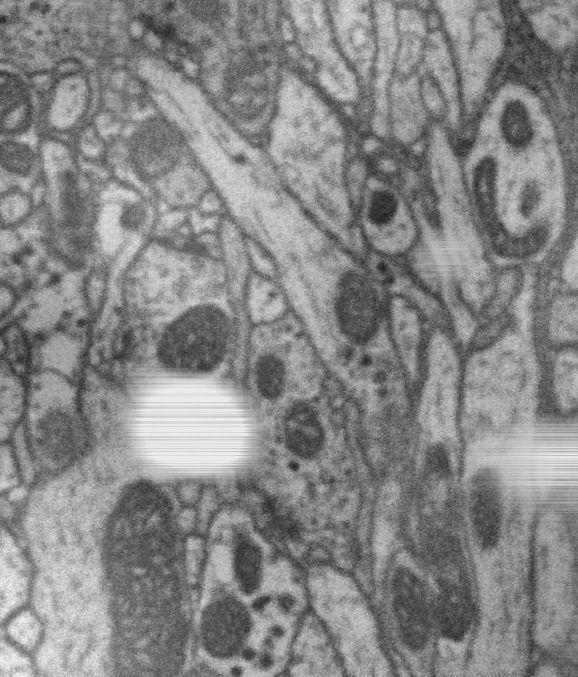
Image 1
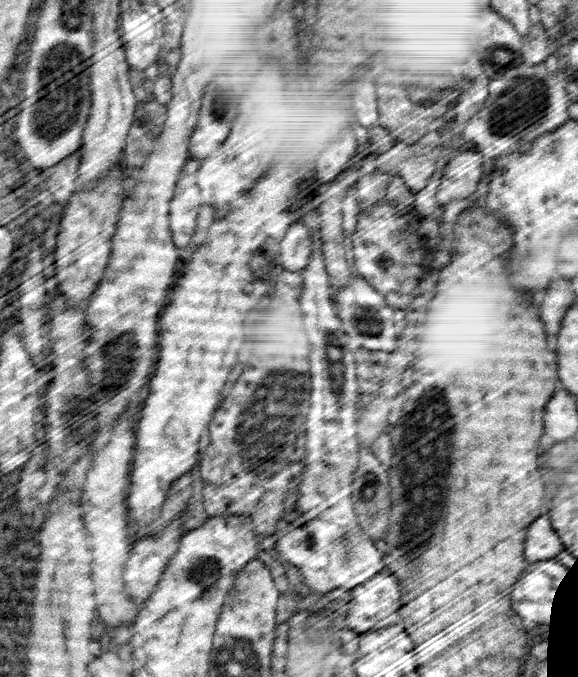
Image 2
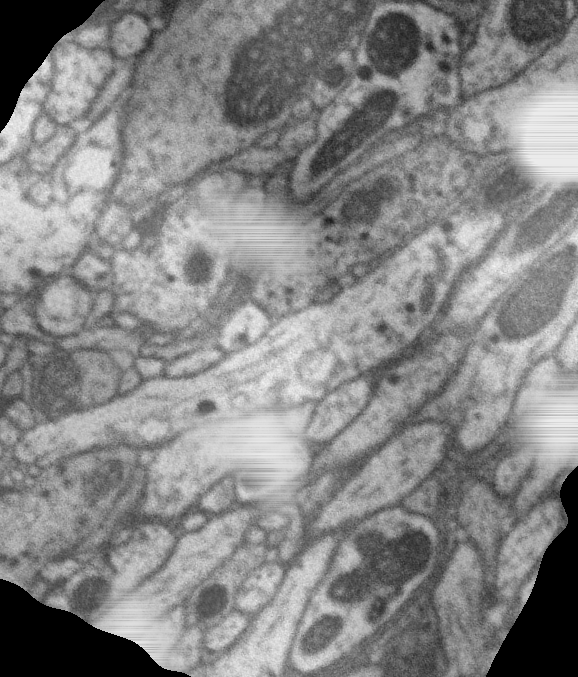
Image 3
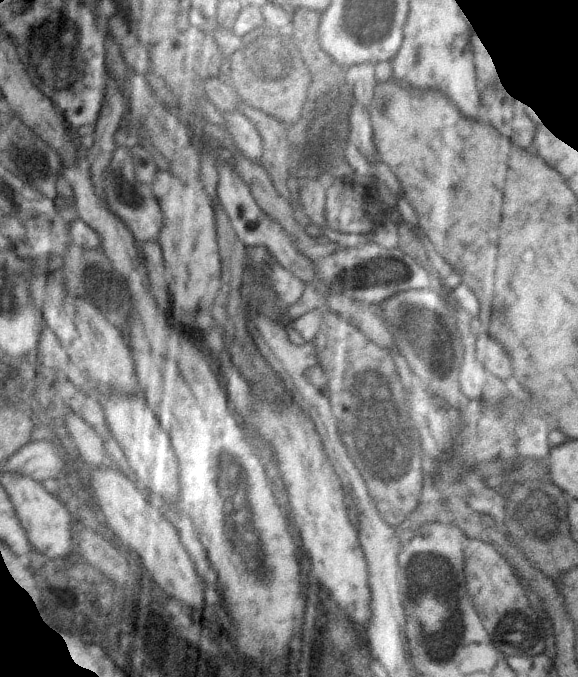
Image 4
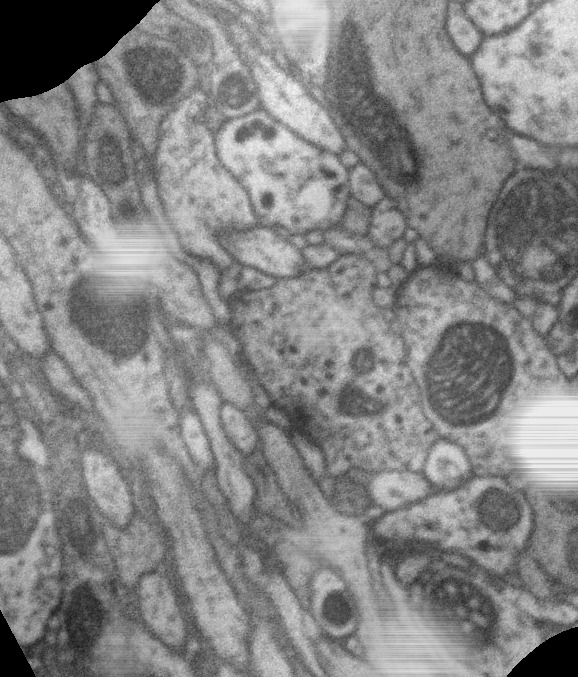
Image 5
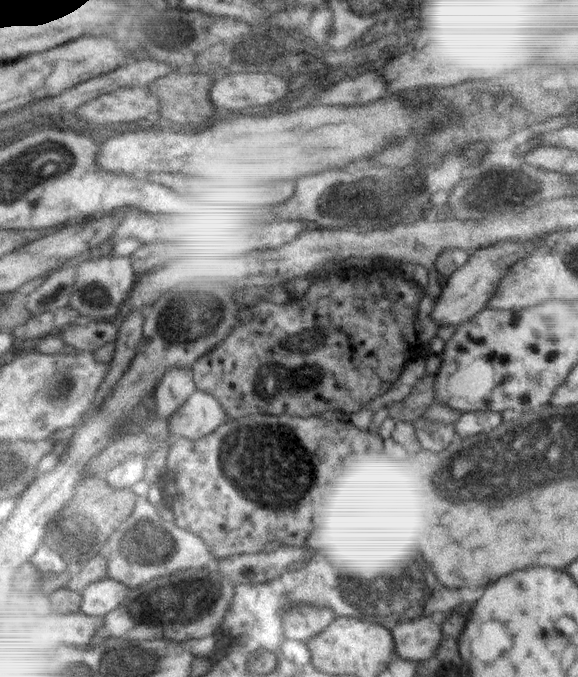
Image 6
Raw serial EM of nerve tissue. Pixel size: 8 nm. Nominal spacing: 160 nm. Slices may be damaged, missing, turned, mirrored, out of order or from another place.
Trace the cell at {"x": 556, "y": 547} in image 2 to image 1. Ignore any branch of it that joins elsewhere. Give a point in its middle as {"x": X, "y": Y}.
{"x": 23, "y": 629}

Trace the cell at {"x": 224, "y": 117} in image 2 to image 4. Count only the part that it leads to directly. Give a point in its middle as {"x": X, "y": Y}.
{"x": 134, "y": 203}

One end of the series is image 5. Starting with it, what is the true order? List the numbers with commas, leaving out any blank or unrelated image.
5, 6, 1, 3, 2, 4

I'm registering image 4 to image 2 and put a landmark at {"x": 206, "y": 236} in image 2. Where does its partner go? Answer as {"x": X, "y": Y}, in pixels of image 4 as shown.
{"x": 207, "y": 317}

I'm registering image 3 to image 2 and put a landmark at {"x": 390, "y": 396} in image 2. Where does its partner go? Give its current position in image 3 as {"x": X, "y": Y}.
{"x": 267, "y": 139}

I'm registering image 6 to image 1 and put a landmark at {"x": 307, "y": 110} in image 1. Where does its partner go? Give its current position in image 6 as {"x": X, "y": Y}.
{"x": 14, "y": 401}

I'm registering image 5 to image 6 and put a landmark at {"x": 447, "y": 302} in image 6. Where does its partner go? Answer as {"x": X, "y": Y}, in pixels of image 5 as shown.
{"x": 258, "y": 252}

